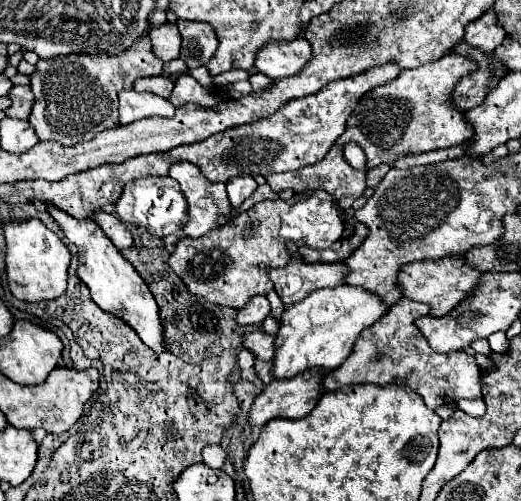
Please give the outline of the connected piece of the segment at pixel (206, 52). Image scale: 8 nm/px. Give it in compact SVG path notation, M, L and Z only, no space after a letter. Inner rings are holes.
M177 20L179 34L183 38L181 44L181 58L189 68L205 66L217 52L219 40L215 30L207 22L191 22L191 20Z

